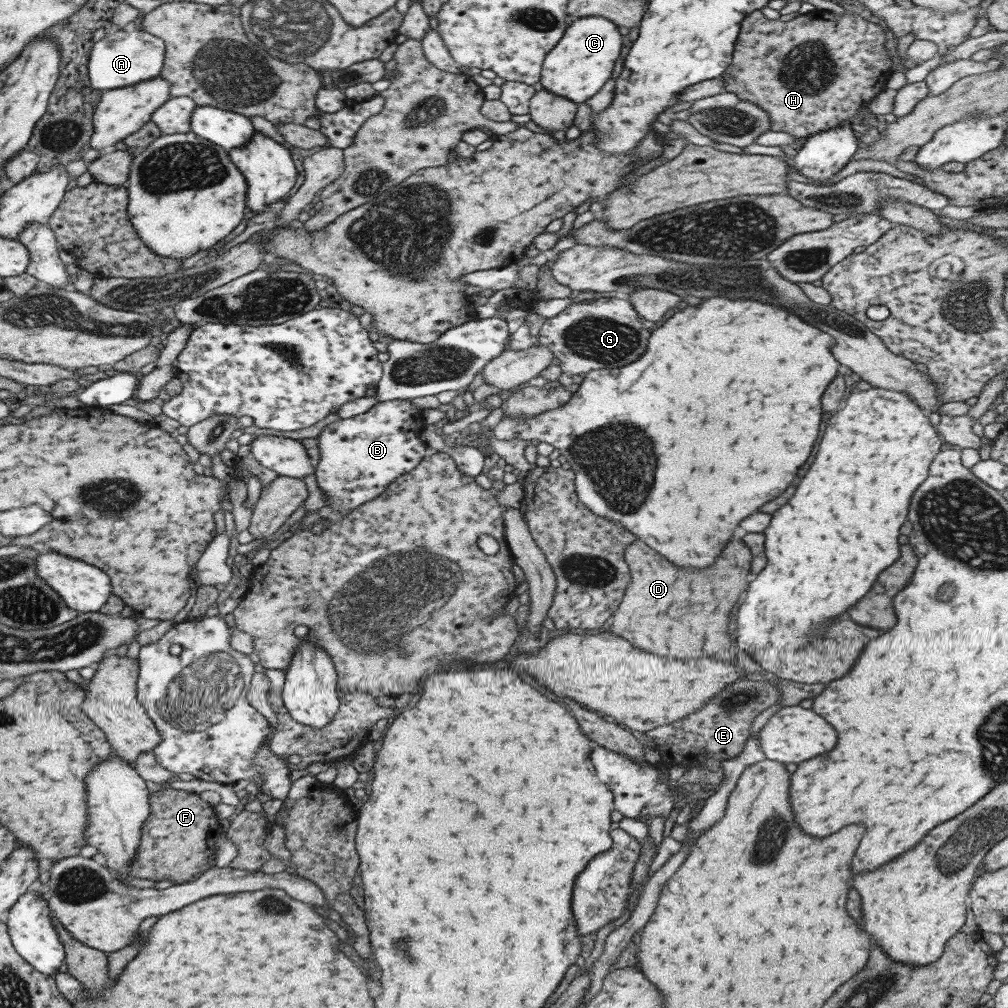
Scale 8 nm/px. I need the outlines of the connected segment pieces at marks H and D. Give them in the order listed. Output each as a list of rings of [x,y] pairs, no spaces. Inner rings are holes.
[[[813,9],[806,15],[798,15],[789,21],[768,20],[763,17],[761,11],[753,11],[740,22],[740,31],[735,40],[731,62],[726,70],[720,75],[723,79],[723,92],[731,92],[739,99],[751,101],[755,105],[759,105],[763,111],[767,111],[769,115],[769,127],[773,132],[783,132],[795,137],[795,139],[803,141],[809,135],[819,133],[820,131],[827,131],[833,126],[838,126],[842,120],[854,121],[855,116],[860,107],[866,106],[875,96],[883,90],[885,80],[891,73],[892,58],[887,53],[884,46],[885,34],[881,27],[875,23],[871,23],[863,18],[862,13],[853,13],[852,11],[845,12],[839,15],[829,13],[827,11]]]
[[[635,536],[635,542],[623,550],[631,579],[618,608],[608,618],[608,631],[625,638],[631,646],[657,654],[675,658],[703,658],[731,646],[727,634],[729,613],[735,602],[748,586],[745,578],[750,578],[749,564],[751,554],[741,542],[731,542],[721,552],[717,564],[699,572],[679,572],[671,568],[657,552],[641,544]]]

